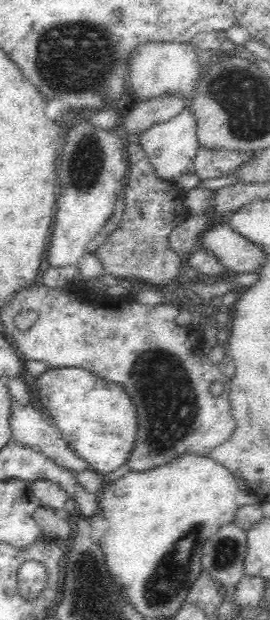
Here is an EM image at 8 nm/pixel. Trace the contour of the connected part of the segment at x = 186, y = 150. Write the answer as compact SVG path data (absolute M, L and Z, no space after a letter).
M187 107L176 117L151 125L140 133L142 147L156 169L156 174L163 179L176 181L182 174L191 170L199 147L202 146L198 139L198 130L196 114Z

